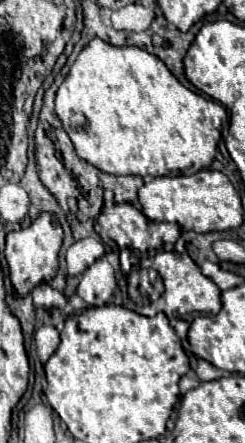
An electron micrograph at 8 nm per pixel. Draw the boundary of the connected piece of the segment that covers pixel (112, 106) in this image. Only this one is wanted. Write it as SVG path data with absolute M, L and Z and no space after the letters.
M93 39L87 43L87 47L79 53L75 65L71 67L71 73L69 77L61 83L59 91L57 91L57 97L55 97L55 113L57 117L61 119L67 135L71 137L73 145L75 145L75 151L81 159L85 159L87 163L91 163L93 167L109 173L109 175L139 175L139 177L161 177L161 175L169 175L169 177L175 177L175 175L193 175L201 169L207 169L211 165L211 161L215 159L215 153L217 153L217 143L222 140L222 127L223 123L227 121L227 113L225 113L225 107L213 99L205 99L193 91L189 91L187 87L183 87L175 77L173 73L165 67L165 63L139 49L139 47L113 47L101 39Z

